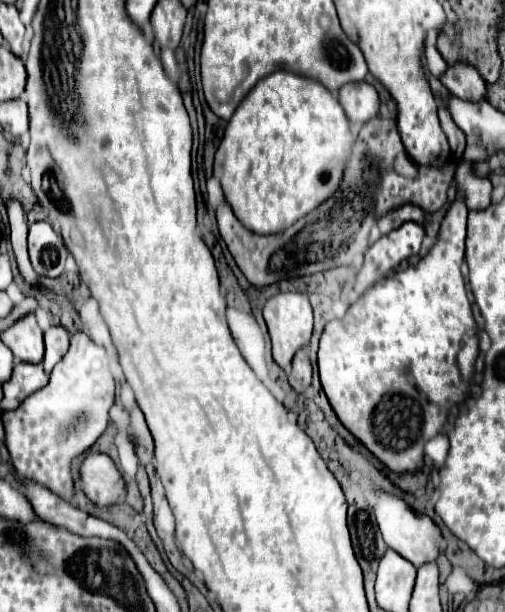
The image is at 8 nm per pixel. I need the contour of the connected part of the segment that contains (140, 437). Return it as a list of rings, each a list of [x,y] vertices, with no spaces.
[[[138,406],[132,408],[132,412],[130,412],[130,428],[132,428],[132,434],[134,434],[136,444],[146,444],[148,448],[154,448],[154,446],[152,446],[150,430],[148,430],[146,420],[144,420],[144,414],[140,412]]]

